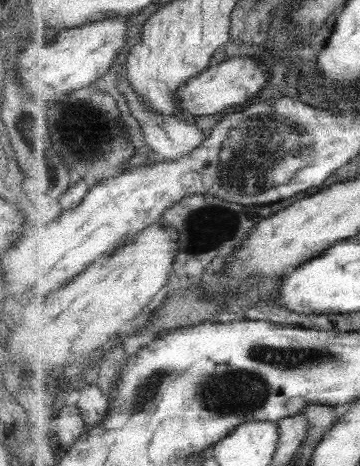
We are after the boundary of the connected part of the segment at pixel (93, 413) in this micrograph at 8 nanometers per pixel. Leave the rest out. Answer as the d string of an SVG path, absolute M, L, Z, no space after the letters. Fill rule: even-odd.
M90 380L90 386L82 388L82 392L72 394L70 399L81 411L86 426L98 426L110 412L110 401L102 388Z

